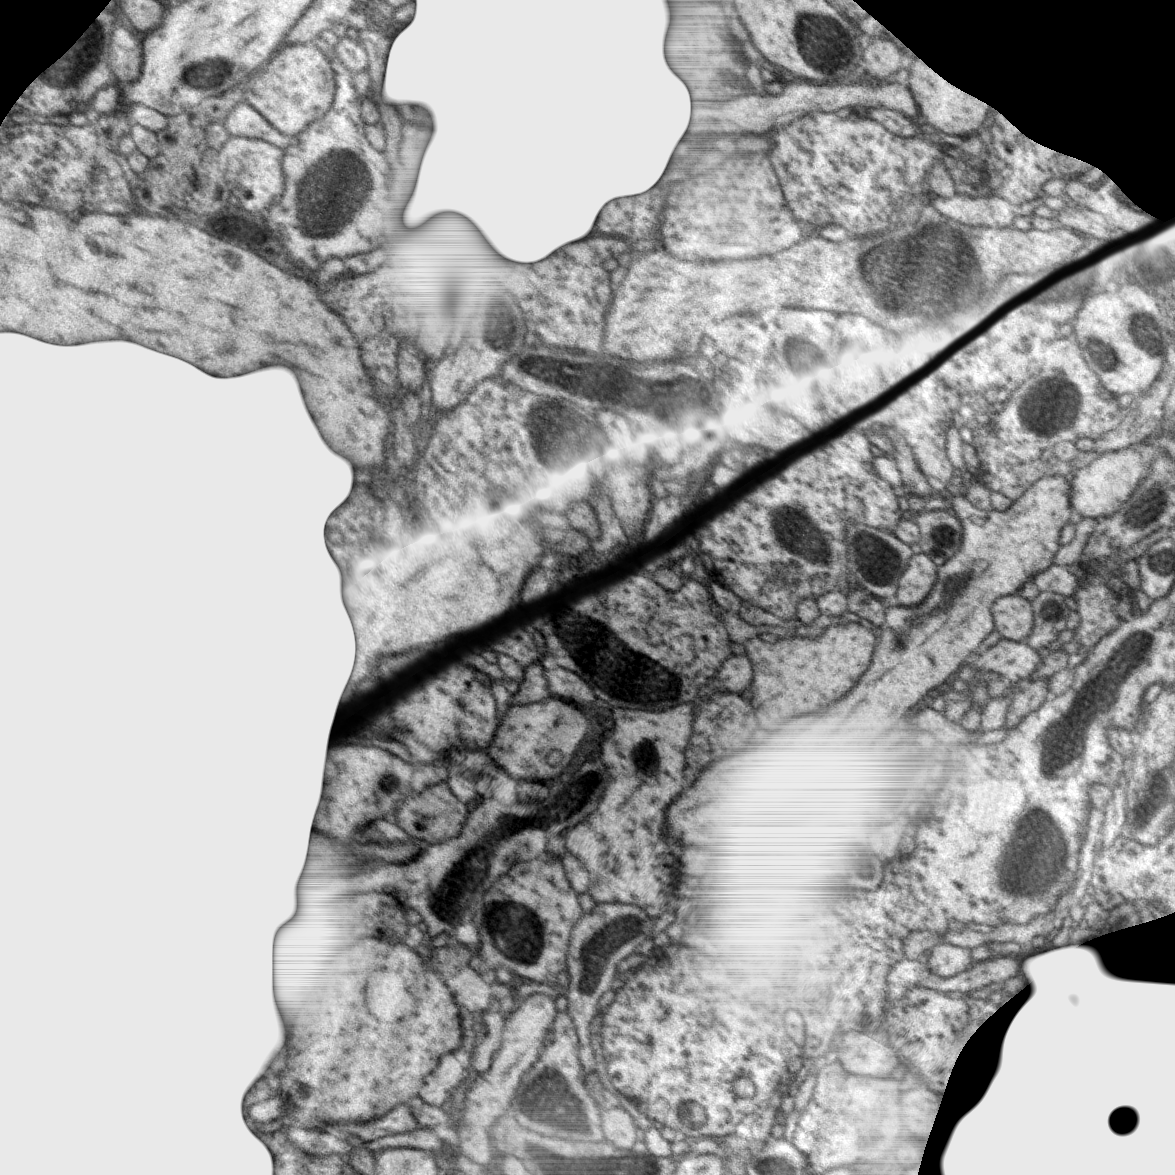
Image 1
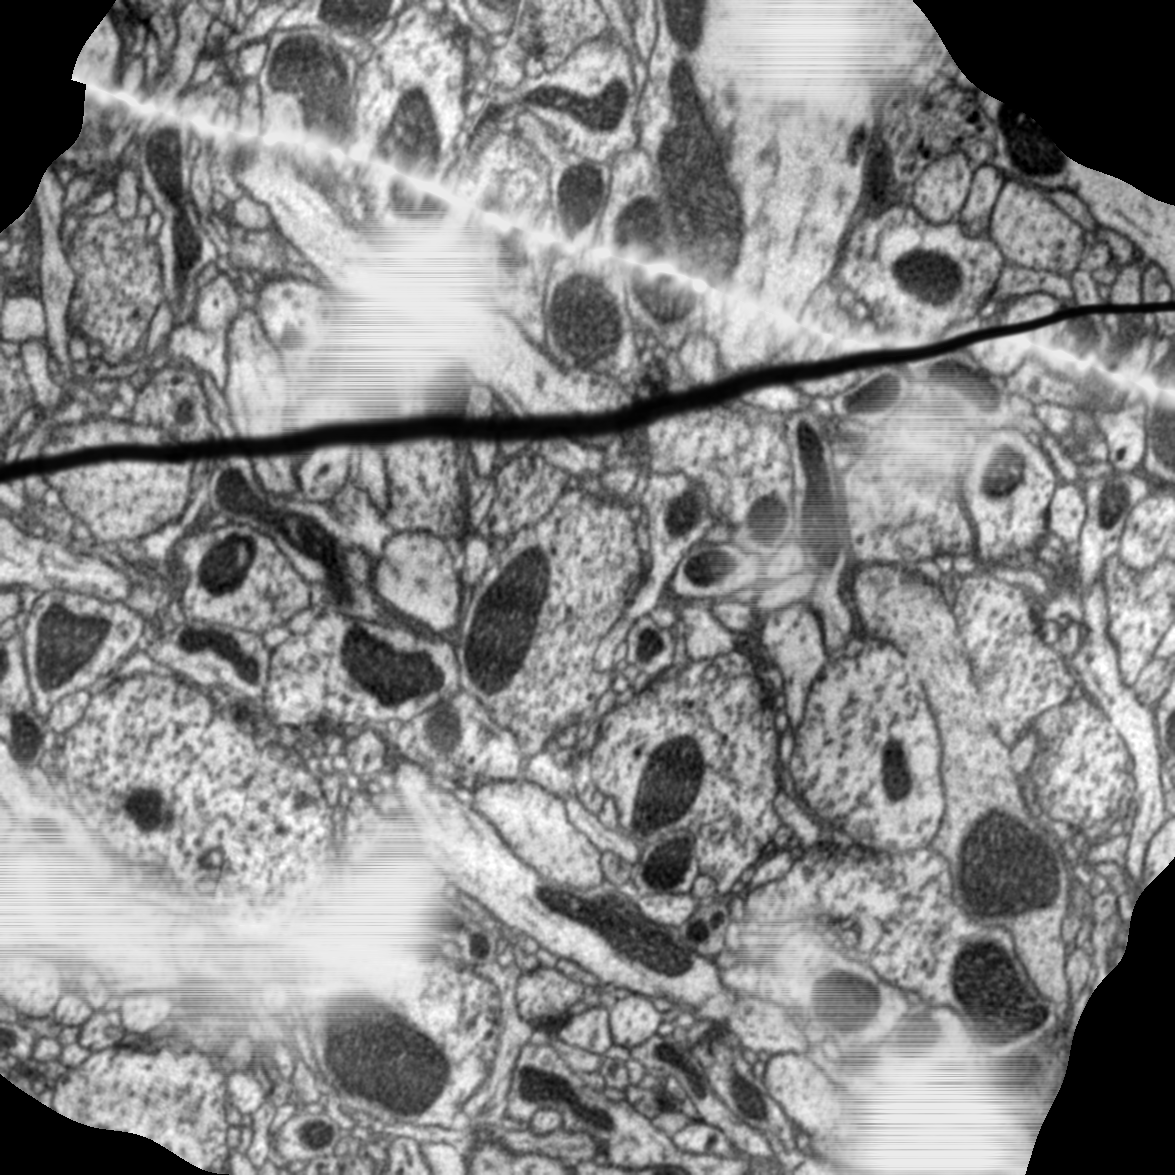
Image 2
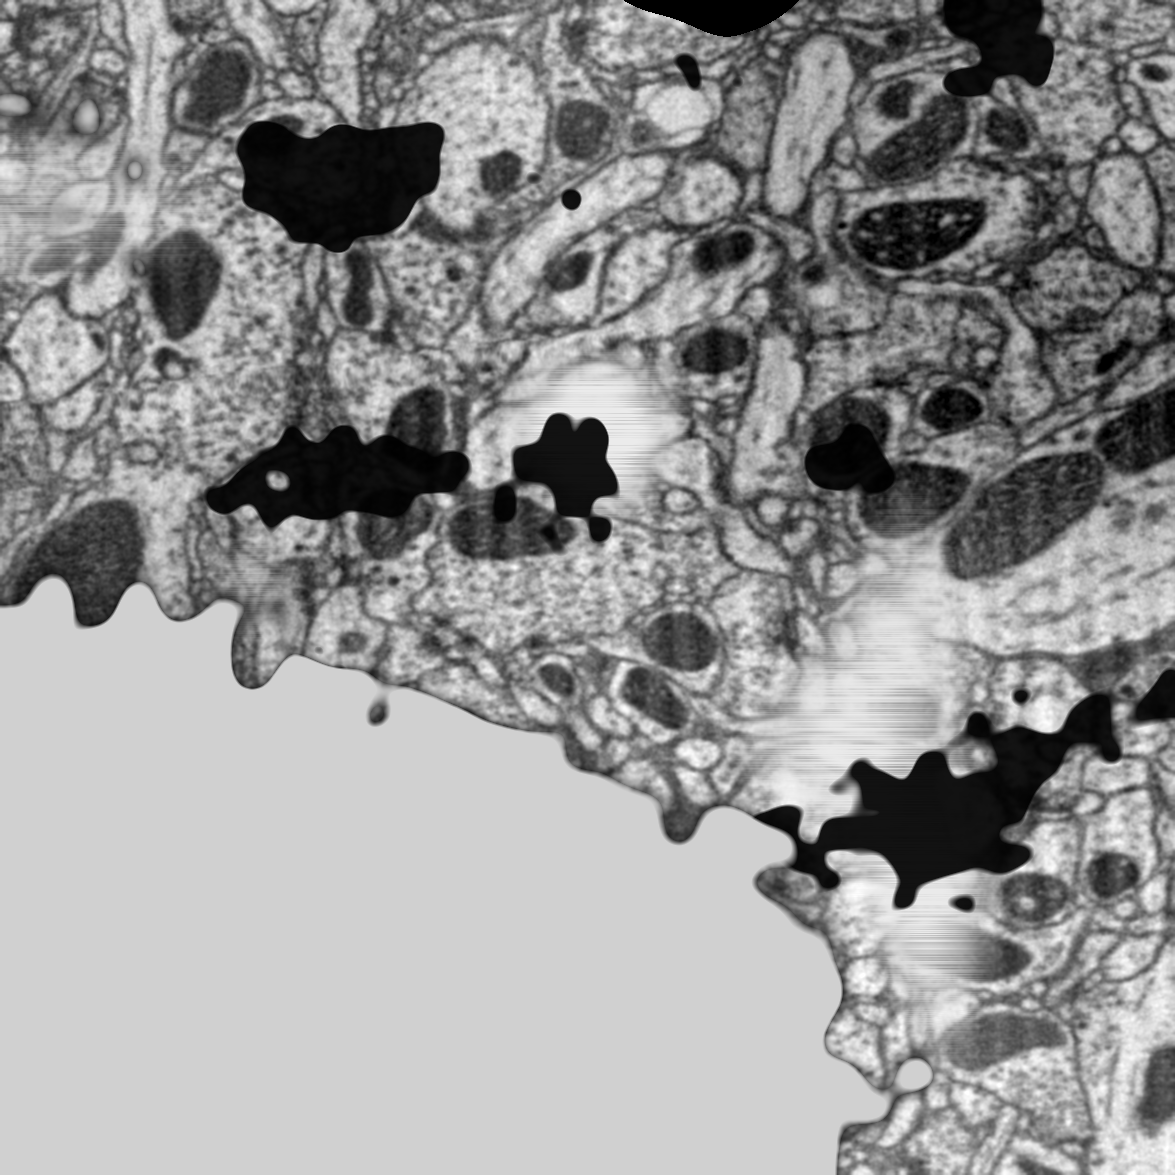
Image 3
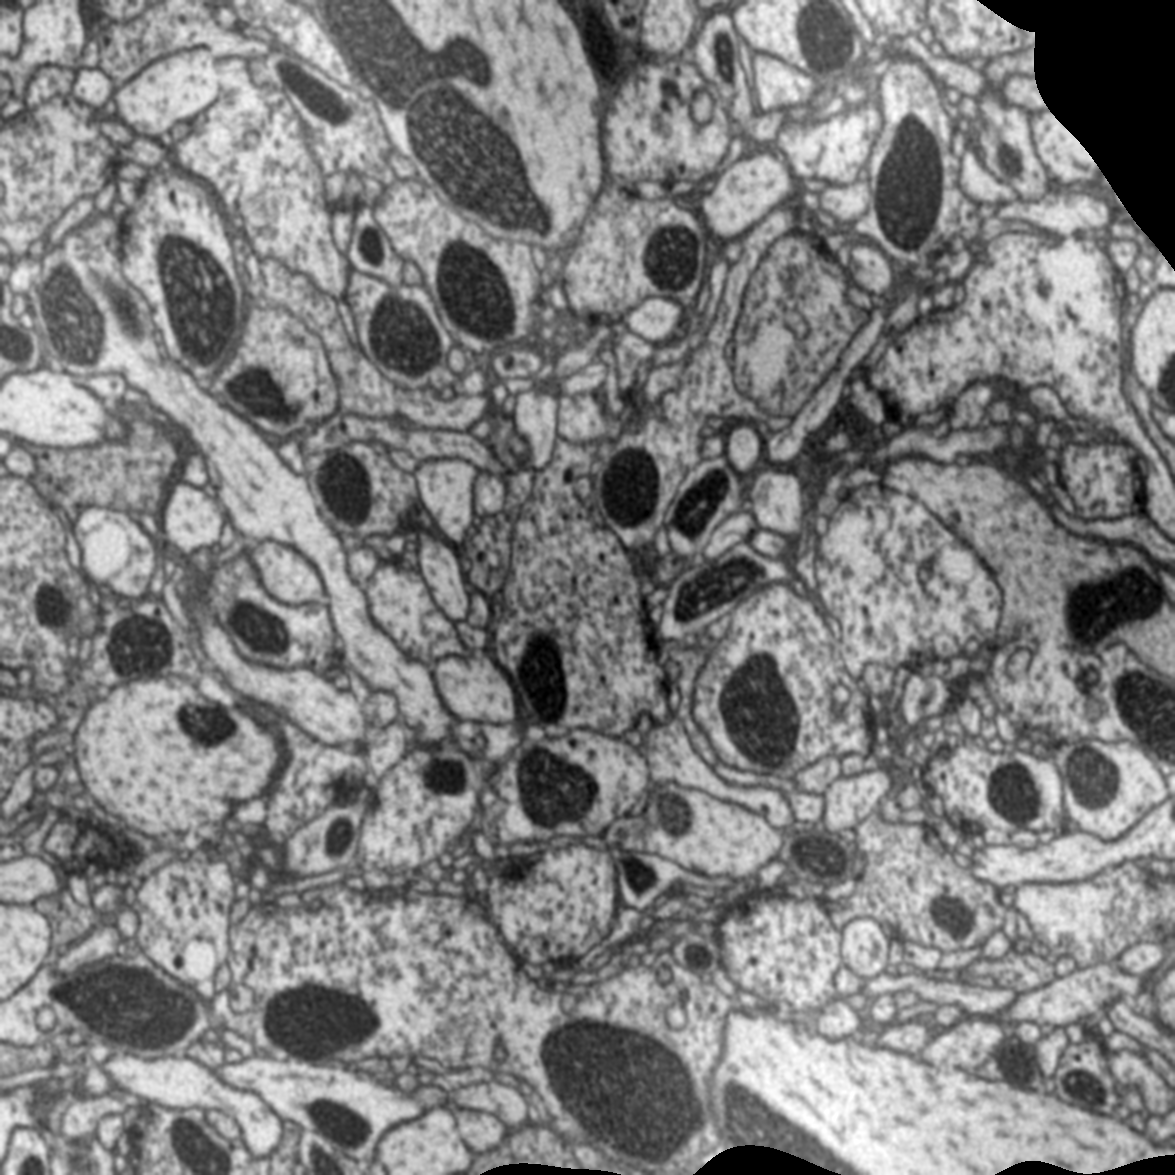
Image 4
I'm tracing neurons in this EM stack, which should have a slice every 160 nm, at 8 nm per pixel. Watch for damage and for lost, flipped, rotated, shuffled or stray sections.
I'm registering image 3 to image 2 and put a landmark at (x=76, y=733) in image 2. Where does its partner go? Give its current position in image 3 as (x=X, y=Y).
(x=216, y=190)

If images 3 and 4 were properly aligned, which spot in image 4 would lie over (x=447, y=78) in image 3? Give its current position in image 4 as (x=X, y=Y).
(x=96, y=782)

